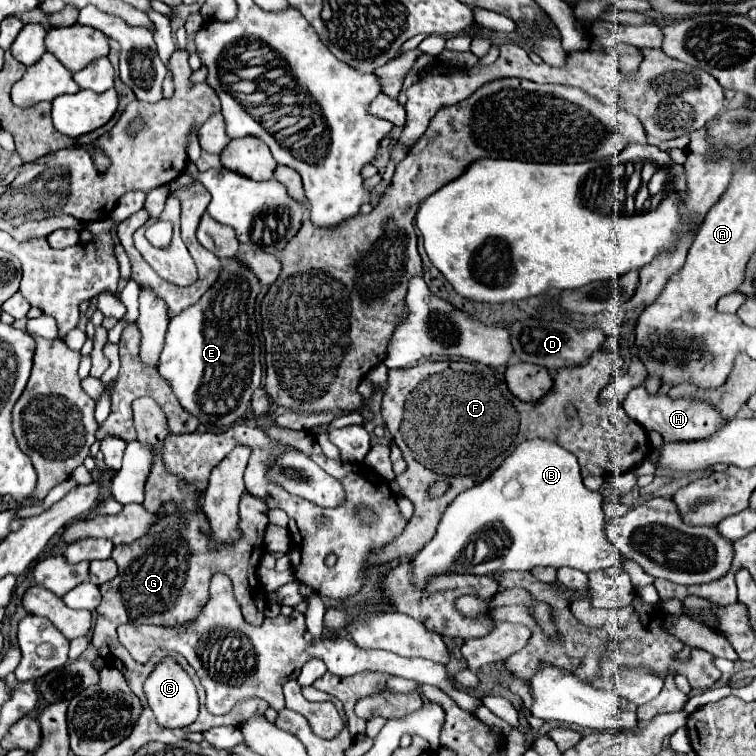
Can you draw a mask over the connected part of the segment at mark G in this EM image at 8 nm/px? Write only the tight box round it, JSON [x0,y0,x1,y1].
[92,397,268,703]

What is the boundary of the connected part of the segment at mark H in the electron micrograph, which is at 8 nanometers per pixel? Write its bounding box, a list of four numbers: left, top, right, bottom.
[622,385,726,443]

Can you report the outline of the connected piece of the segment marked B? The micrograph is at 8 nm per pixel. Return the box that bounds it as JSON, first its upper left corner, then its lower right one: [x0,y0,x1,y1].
[412,439,626,589]

